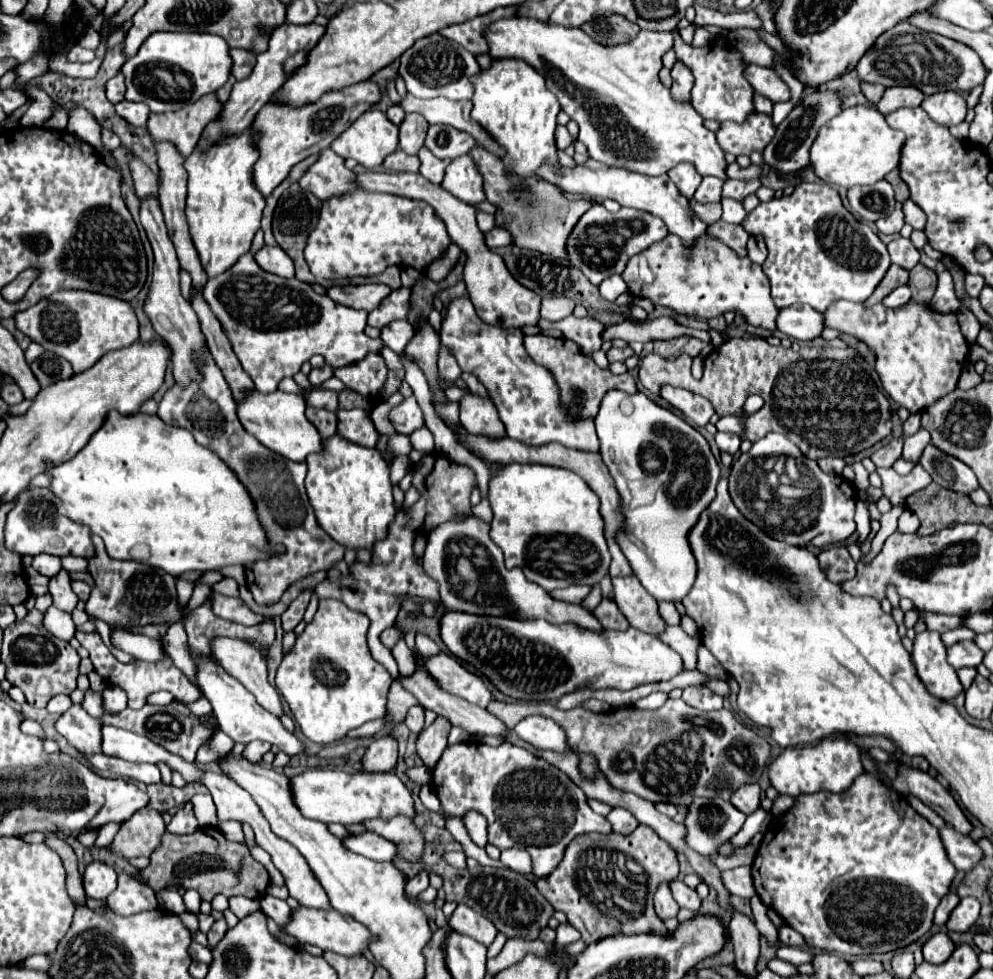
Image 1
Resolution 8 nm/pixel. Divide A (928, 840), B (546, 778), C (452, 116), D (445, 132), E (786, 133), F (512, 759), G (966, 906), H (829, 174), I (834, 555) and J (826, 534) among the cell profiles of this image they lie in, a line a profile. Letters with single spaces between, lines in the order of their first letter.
A
B F
C
D
E
G
H
I
J

